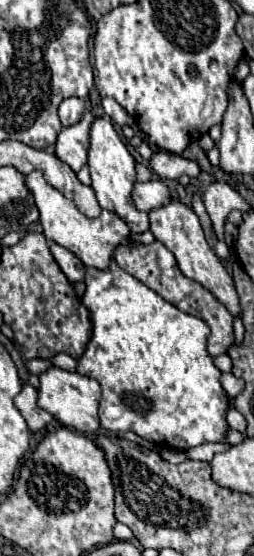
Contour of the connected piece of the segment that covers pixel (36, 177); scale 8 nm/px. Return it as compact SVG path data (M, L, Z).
M35 169L29 175L25 175L25 187L33 195L35 205L39 209L39 221L43 225L43 235L49 241L55 241L57 245L61 245L67 251L71 251L73 255L77 255L83 261L83 265L87 265L87 267L105 269L109 265L109 259L111 259L115 247L131 235L127 223L119 215L113 215L113 211L103 211L101 217L97 217L97 219L85 219L77 211L77 207L71 199L67 199L63 193L59 193L55 187L51 187L45 181L41 169Z

